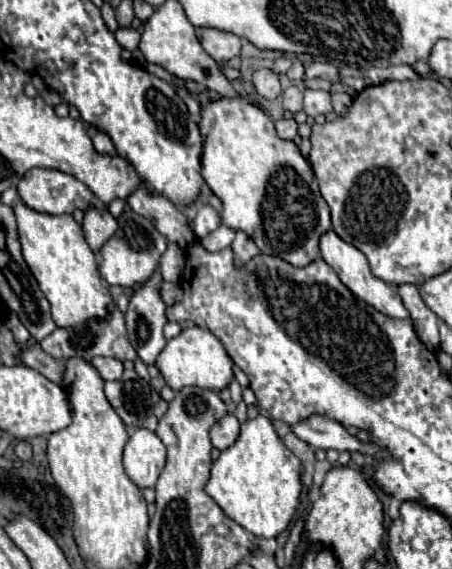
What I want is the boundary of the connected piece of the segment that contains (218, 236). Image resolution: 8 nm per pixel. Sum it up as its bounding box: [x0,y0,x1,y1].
[201,224,235,252]

